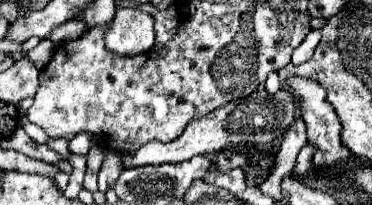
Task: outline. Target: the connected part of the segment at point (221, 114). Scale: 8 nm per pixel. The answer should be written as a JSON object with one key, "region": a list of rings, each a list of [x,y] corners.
{"region":[[[281,89],[275,95],[269,95],[267,91],[253,91],[251,95],[243,99],[235,99],[215,111],[211,115],[205,115],[203,119],[195,119],[195,123],[189,123],[183,131],[183,135],[171,143],[159,143],[151,141],[143,145],[135,153],[123,155],[123,167],[143,167],[143,165],[163,165],[163,163],[181,163],[191,159],[193,155],[209,155],[215,151],[221,151],[225,147],[233,145],[267,145],[273,139],[279,139],[283,131],[295,121],[297,109],[295,109],[295,99],[289,91]]]}

